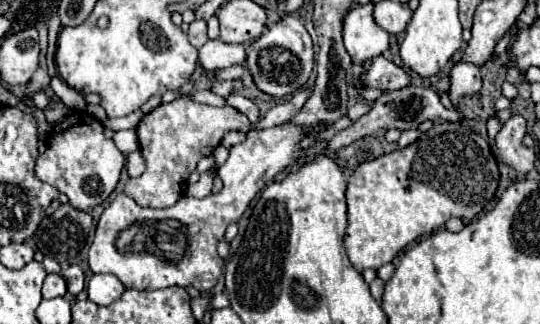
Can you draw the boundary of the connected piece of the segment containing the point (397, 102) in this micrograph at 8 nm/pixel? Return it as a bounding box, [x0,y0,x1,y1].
[326,85,460,151]

